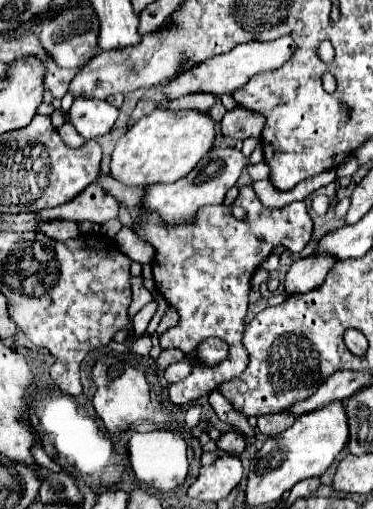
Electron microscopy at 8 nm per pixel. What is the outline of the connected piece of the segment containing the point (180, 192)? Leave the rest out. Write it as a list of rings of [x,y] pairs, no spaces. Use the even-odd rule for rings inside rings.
[[[261,145],[249,157],[245,157],[235,147],[225,147],[225,149],[215,147],[207,153],[207,157],[187,177],[181,177],[179,181],[173,181],[173,183],[147,187],[145,189],[145,203],[141,205],[139,211],[157,211],[163,217],[163,223],[169,223],[169,225],[189,223],[189,221],[193,221],[193,213],[197,213],[199,207],[223,203],[225,193],[237,183],[243,167],[263,161],[265,161],[265,157]]]

